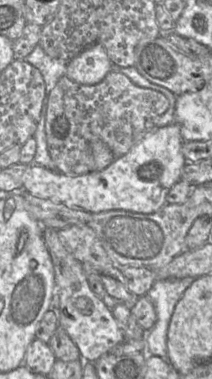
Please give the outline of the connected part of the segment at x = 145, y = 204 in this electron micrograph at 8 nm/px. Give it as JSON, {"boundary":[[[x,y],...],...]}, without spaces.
{"boundary":[[[173,122],[167,126],[155,128],[126,154],[117,157],[101,171],[93,170],[82,175],[69,176],[31,163],[23,175],[22,188],[37,198],[52,200],[69,208],[91,213],[109,210],[125,210],[144,214],[154,213],[166,204],[168,191],[181,180],[182,170],[187,163],[182,153],[183,142],[180,126]]]}

